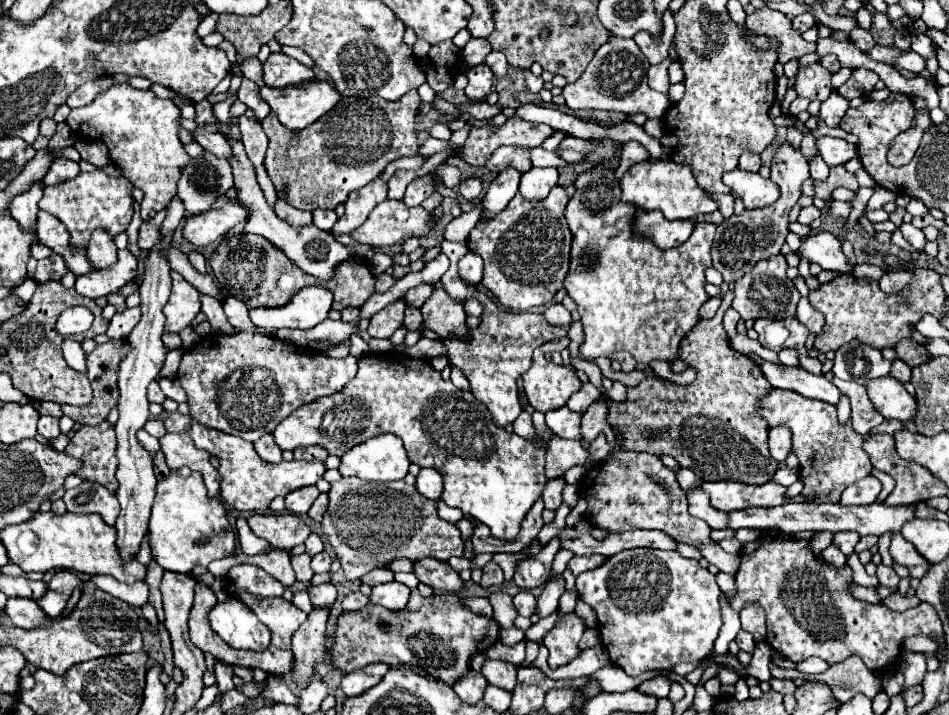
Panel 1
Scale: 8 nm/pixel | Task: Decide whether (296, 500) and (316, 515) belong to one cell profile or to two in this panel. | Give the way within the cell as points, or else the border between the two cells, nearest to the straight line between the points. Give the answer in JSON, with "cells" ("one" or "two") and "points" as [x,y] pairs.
{"cells":"two","points":[[308,514],[311,505],[313,505],[315,499],[319,497],[320,493]]}

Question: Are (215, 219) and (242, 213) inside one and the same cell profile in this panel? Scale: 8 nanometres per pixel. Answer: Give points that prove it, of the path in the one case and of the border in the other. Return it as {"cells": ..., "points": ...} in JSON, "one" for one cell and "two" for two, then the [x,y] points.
{"cells":"one","points":[[229,218]]}

